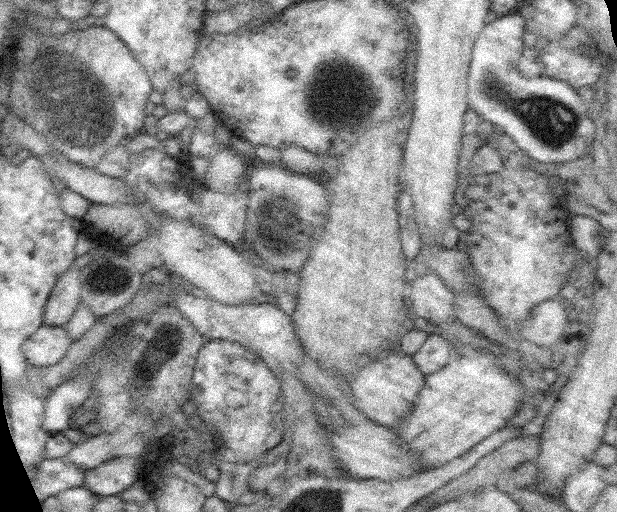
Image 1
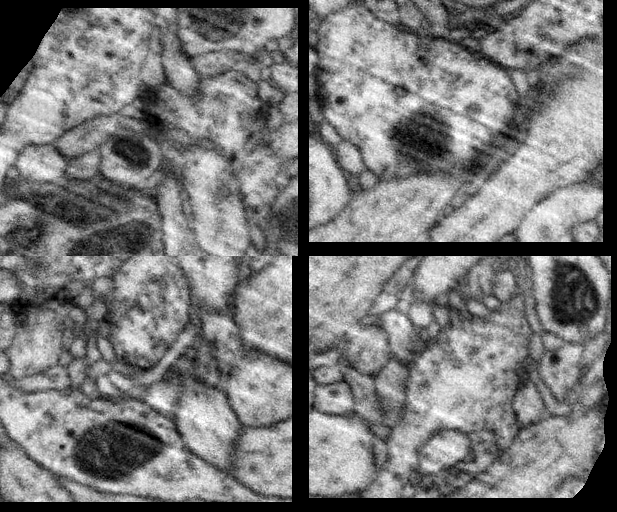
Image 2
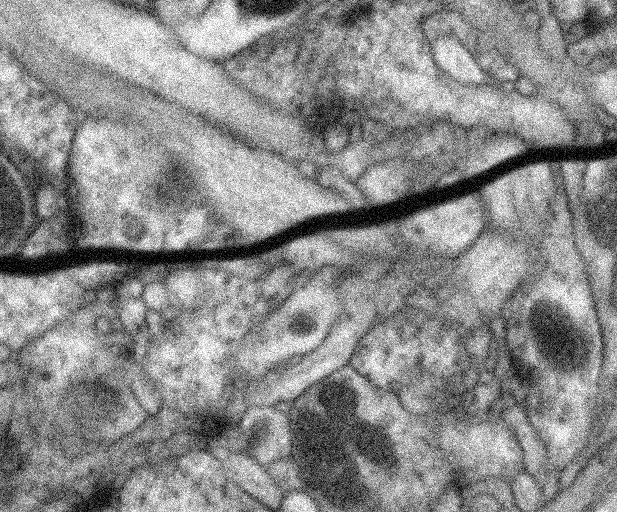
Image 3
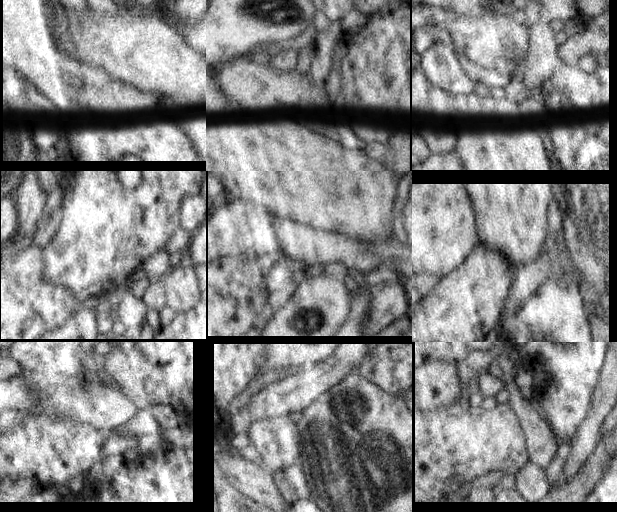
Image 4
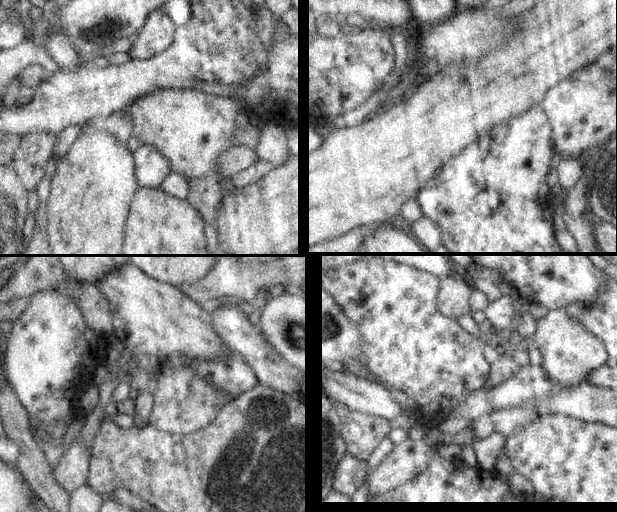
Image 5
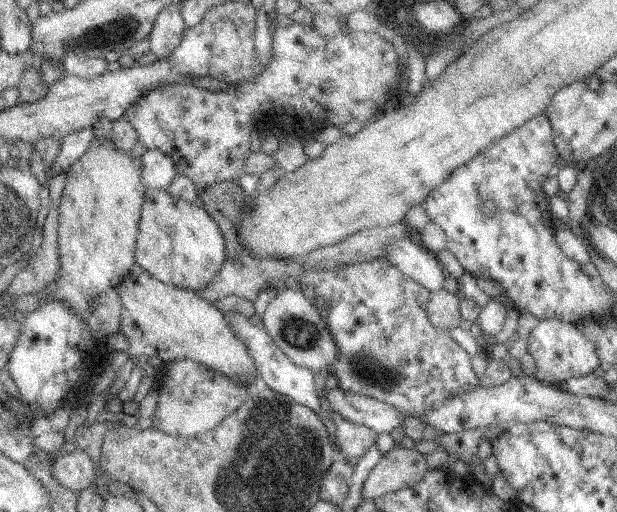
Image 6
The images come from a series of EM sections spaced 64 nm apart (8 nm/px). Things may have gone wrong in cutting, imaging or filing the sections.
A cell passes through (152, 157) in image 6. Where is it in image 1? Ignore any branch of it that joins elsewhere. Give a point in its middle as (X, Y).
(433, 357)

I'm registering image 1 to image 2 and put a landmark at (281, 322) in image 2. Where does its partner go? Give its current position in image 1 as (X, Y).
(350, 321)

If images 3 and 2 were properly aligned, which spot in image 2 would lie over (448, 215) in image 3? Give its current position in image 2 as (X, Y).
(257, 385)

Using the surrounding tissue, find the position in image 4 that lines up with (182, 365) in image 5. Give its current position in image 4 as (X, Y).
(433, 345)

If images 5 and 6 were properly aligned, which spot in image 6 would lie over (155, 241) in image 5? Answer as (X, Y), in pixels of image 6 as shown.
(166, 244)

